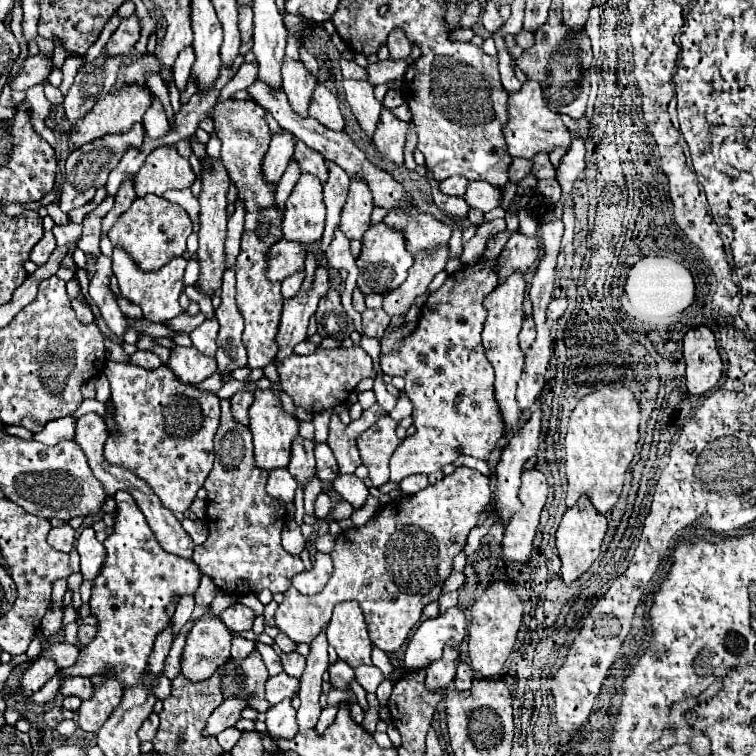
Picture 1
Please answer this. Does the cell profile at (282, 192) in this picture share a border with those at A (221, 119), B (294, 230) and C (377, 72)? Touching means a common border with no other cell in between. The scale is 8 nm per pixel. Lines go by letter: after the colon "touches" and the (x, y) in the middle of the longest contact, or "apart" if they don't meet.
A: touches (274, 201)
B: touches (291, 192)
C: apart

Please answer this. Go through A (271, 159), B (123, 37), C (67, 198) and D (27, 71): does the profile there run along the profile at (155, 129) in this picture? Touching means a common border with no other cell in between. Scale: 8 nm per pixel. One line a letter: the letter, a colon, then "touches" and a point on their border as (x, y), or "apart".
A: apart
B: apart
C: touches (143, 128)
D: apart

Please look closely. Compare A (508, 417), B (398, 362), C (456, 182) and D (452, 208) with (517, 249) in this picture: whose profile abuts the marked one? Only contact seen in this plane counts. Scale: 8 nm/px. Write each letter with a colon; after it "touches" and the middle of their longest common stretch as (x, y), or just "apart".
A: touches (510, 275)
B: touches (496, 272)
C: apart
D: apart

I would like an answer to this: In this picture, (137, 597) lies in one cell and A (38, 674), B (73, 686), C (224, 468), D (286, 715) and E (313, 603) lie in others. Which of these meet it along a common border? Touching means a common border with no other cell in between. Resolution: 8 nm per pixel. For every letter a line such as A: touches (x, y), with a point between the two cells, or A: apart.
A: touches (42, 685)
B: touches (70, 677)
C: touches (197, 565)
D: apart
E: apart

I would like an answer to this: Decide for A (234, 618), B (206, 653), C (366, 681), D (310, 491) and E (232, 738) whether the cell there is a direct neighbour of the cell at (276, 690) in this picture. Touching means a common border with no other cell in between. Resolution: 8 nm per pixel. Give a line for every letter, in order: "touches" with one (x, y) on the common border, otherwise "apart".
A: apart
B: apart
C: apart
D: apart
E: apart

